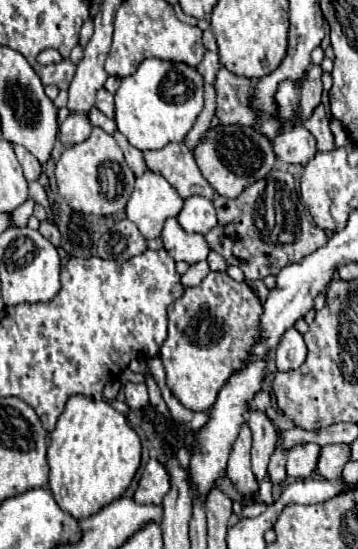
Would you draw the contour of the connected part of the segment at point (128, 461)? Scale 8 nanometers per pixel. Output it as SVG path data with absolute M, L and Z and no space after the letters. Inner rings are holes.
M73 395L49 435L49 487L63 511L75 519L87 519L125 493L139 469L139 459L139 435L123 413L105 401Z

